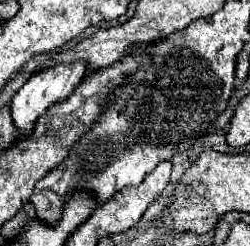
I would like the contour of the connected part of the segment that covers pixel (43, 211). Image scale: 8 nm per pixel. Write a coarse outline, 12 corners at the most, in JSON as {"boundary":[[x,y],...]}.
{"boundary":[[53,190],[31,196],[37,218],[57,222],[61,216],[61,196]]}

